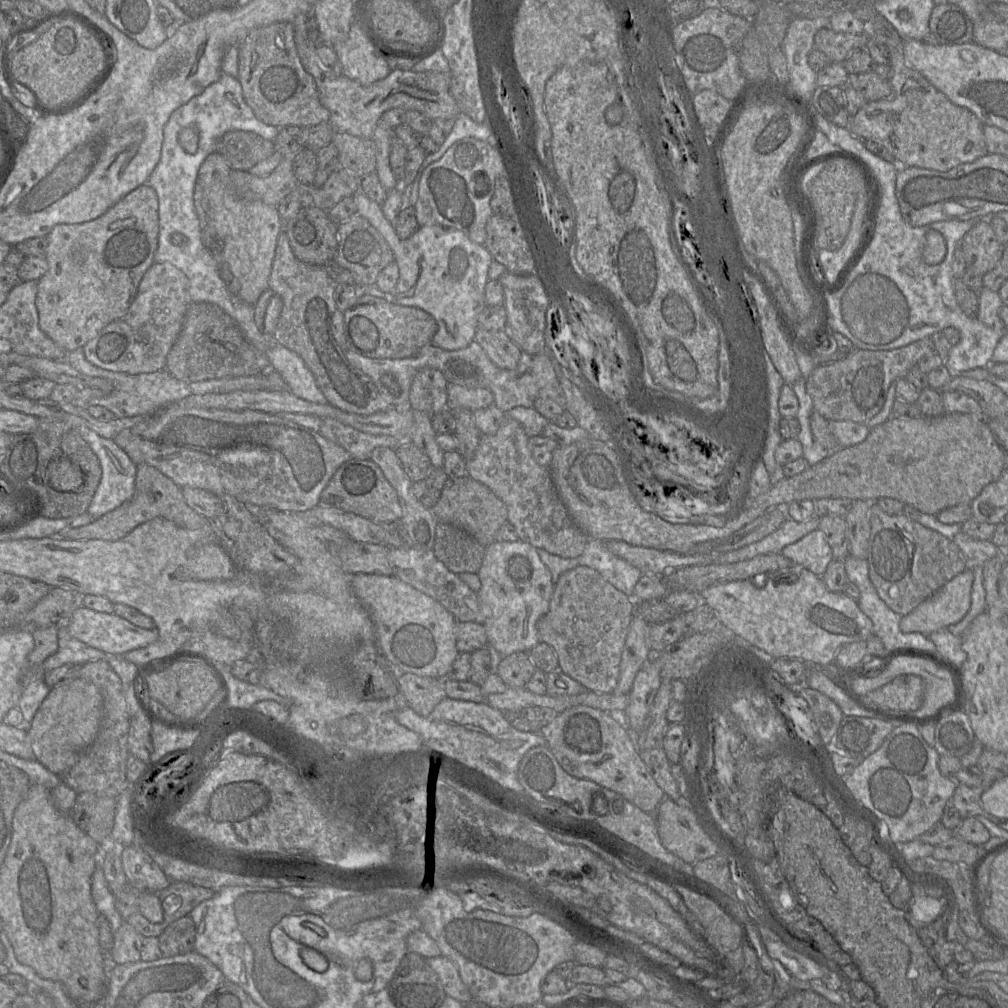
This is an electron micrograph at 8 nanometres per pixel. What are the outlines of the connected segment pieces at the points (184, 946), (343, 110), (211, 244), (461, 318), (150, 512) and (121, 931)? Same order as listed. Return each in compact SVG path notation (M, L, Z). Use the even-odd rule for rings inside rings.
M189 915L172 922L158 937L159 948L165 957L194 951L196 926Z
M299 14L293 21L295 30L296 49L304 69L313 76L316 82L321 104L330 112L329 122L336 132L345 132L360 138L372 138L382 114L393 108L402 108L406 111L415 110L430 118L431 120L454 120L460 113L459 106L451 94L450 68L449 73L425 71L415 72L413 70L391 70L385 78L370 85L364 86L359 82L344 76L340 71L333 71L321 65L316 54L316 48L307 36L305 22L311 14Z
M218 151L209 154L198 171L194 204L203 244L215 258L220 277L233 295L254 306L268 289L282 220L277 207L260 200L247 201L235 196L230 187L230 171Z
M362 190L356 191L352 197L357 213L367 219L380 233L394 254L394 261L399 268L399 279L392 294L395 303L420 308L435 319L438 329L431 341L434 346L444 350L466 348L475 339L479 315L486 307L485 286L489 280L488 270L493 261L493 257L486 247L471 241L462 231L439 225L419 227L410 238L400 239L393 224L385 218L380 204L367 197Z
M139 464L136 466L136 469L135 492L129 501L87 525L65 529L58 533L57 537L67 540L117 541L125 537L140 524L157 517L169 520L185 529L212 530L214 532L214 521L191 509L186 504L181 488L169 477L148 464Z
M126 921L113 934L113 946L109 956L116 964L141 961L143 936Z

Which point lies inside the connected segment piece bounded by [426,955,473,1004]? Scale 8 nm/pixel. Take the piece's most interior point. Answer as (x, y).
(446, 970)

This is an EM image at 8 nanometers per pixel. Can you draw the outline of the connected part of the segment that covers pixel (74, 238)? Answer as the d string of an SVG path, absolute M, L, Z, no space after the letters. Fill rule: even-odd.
M143 184L100 217L77 224L57 224L47 235L48 271L38 280L35 304L40 329L66 352L82 348L129 309L144 274L154 263L158 208L156 191Z

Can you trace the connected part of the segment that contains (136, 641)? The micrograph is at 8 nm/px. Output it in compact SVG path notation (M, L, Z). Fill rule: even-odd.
M83 606L77 608L63 626L72 637L89 647L106 653L106 655L124 655L131 650L145 647L158 639L157 630L138 627L115 613L97 612Z

